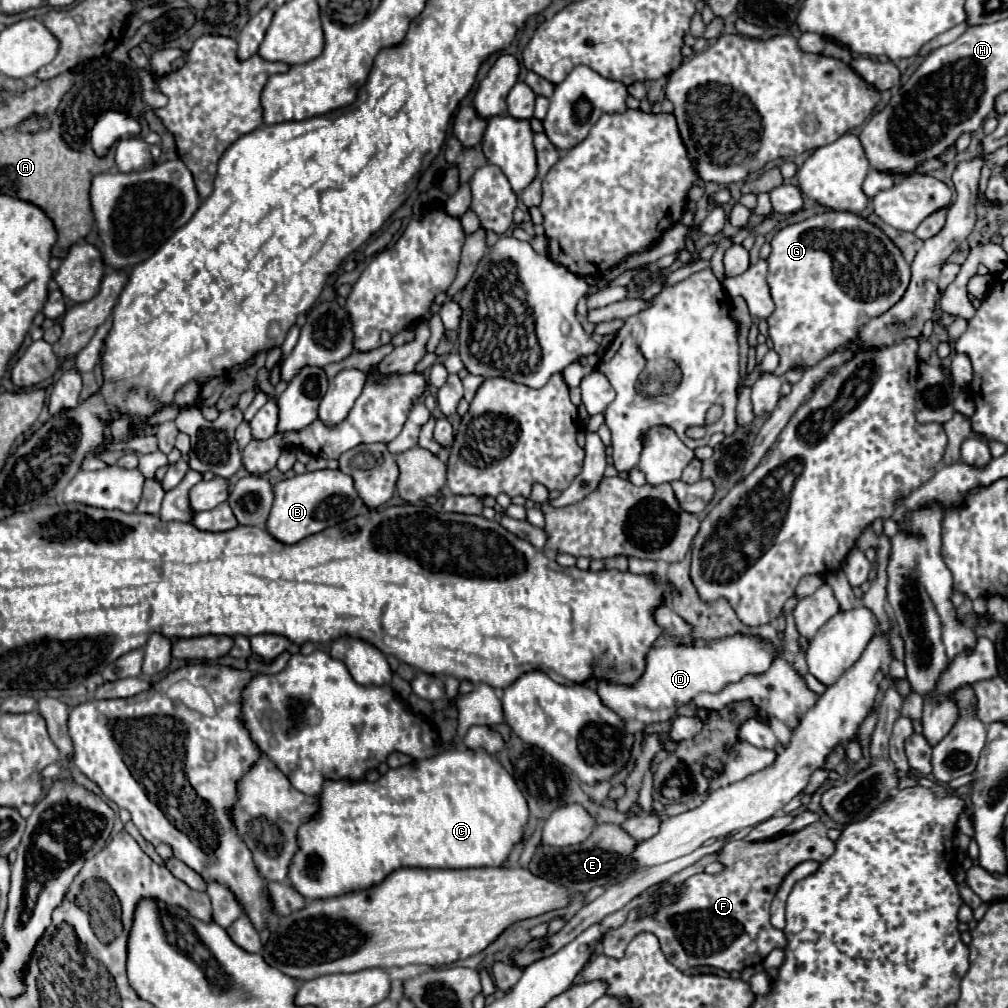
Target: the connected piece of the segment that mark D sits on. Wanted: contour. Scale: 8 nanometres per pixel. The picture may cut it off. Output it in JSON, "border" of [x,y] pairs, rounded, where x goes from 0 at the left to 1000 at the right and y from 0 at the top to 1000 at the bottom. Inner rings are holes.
{"border":[[[730,627],[726,631],[716,631],[702,637],[690,639],[659,639],[645,645],[641,653],[641,667],[627,683],[607,681],[593,677],[591,685],[597,696],[615,708],[619,714],[635,714],[639,718],[663,716],[669,712],[671,704],[694,687],[716,687],[722,679],[734,677],[742,669],[758,669],[770,653],[778,653],[778,645],[766,641],[762,635]]]}

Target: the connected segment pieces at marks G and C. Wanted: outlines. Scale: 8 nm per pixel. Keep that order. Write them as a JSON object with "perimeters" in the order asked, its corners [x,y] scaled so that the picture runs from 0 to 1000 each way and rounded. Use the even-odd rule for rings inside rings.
{"perimeters":[[[[817,210],[776,226],[766,236],[762,262],[762,282],[770,302],[770,308],[762,315],[762,323],[764,337],[774,353],[774,361],[768,369],[770,373],[778,373],[786,365],[804,365],[812,361],[823,349],[843,339],[863,315],[877,312],[893,300],[903,282],[903,262],[897,258],[893,246],[869,222],[843,210]],[[831,254],[835,254],[835,268],[827,264]]],[[[442,744],[431,752],[425,754],[417,754],[393,764],[385,764],[377,774],[373,776],[323,776],[323,782],[317,790],[317,806],[312,813],[300,817],[300,821],[296,823],[296,835],[298,835],[298,843],[290,853],[290,861],[288,861],[288,875],[290,879],[304,889],[306,893],[313,893],[313,891],[329,891],[329,889],[339,889],[339,887],[347,887],[347,885],[355,885],[355,883],[363,883],[369,879],[379,877],[379,873],[383,873],[383,869],[387,869],[387,865],[395,863],[395,861],[478,861],[478,859],[498,859],[502,855],[502,851],[506,849],[508,841],[518,833],[520,829],[520,821],[524,817],[524,796],[518,790],[518,786],[514,784],[510,772],[502,766],[502,762],[496,758],[494,752],[486,750],[482,744]]]]}

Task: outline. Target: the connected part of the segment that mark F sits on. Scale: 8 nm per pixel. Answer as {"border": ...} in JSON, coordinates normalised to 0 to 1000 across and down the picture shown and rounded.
{"border":[[[808,815],[794,825],[778,827],[758,835],[724,833],[712,847],[712,855],[718,857],[716,865],[688,867],[669,887],[657,889],[651,893],[651,897],[625,903],[623,913],[613,923],[603,923],[599,927],[597,944],[605,950],[617,950],[621,938],[631,927],[647,925],[653,929],[659,948],[675,964],[688,958],[736,964],[738,960],[748,958],[750,952],[756,956],[768,940],[780,940],[782,937],[778,925],[764,917],[764,897],[778,869],[794,855],[815,855],[825,847],[827,835],[819,829],[819,819],[815,815]]]}

